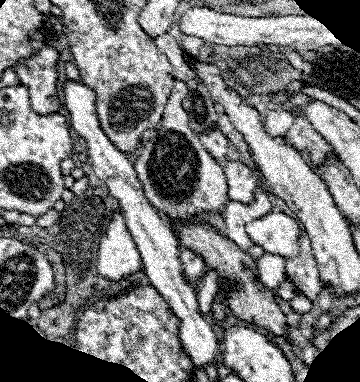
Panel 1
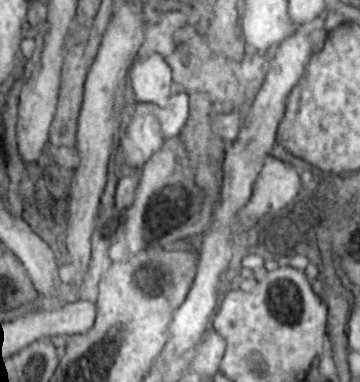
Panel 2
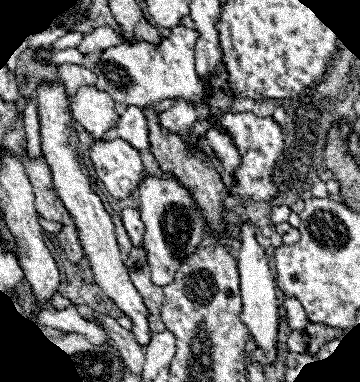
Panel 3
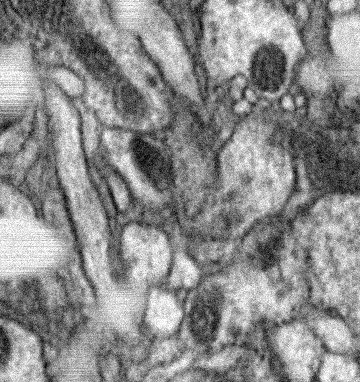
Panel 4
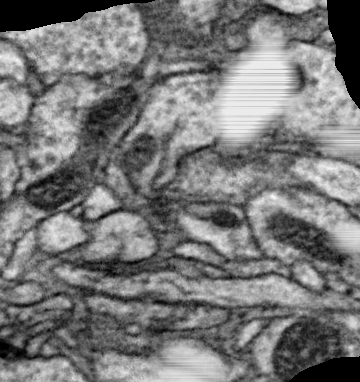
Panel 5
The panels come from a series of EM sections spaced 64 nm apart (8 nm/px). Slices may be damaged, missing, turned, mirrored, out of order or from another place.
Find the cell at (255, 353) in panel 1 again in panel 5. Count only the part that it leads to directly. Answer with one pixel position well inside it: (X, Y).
(8, 104)

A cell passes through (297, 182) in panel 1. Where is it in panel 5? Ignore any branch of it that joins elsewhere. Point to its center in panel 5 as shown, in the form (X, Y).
(273, 291)

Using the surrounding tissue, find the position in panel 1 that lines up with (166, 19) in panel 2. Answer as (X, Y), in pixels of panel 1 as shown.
(315, 284)

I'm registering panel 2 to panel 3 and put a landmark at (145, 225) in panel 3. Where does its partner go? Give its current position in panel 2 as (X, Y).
(132, 202)

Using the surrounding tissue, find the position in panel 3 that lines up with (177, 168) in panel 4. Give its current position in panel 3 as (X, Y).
(193, 210)

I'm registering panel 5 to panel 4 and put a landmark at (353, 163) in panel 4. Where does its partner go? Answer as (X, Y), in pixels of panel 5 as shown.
(173, 15)

